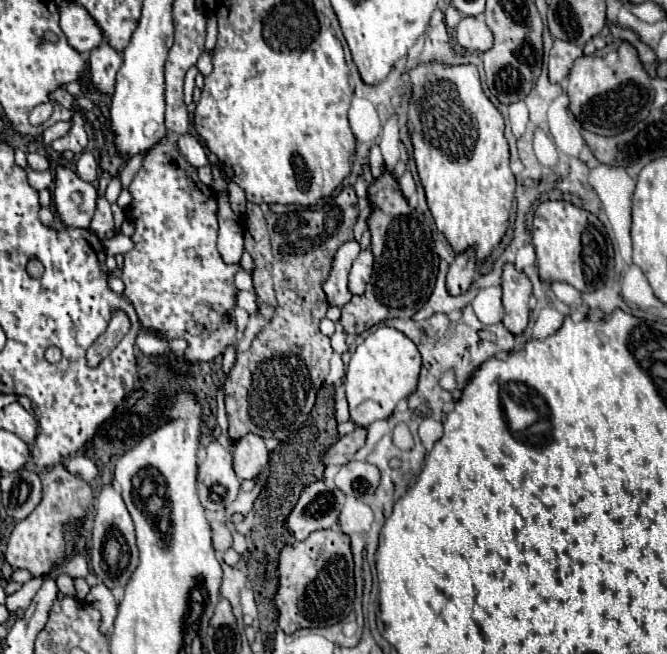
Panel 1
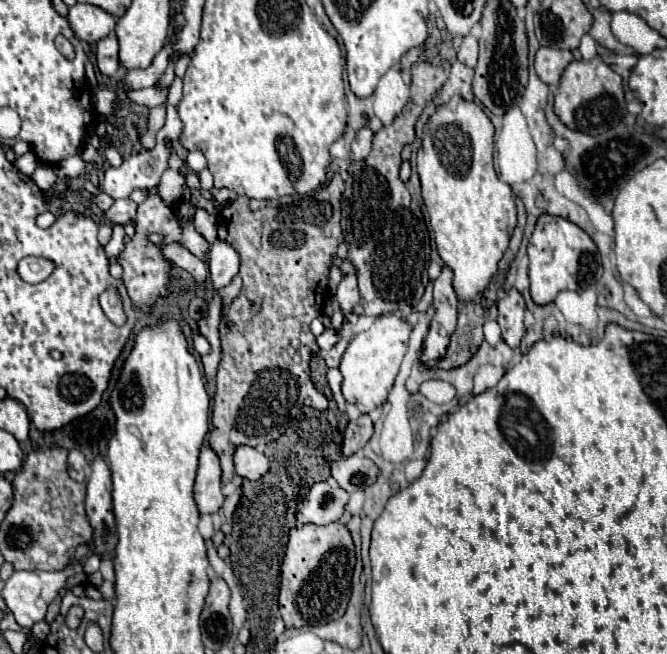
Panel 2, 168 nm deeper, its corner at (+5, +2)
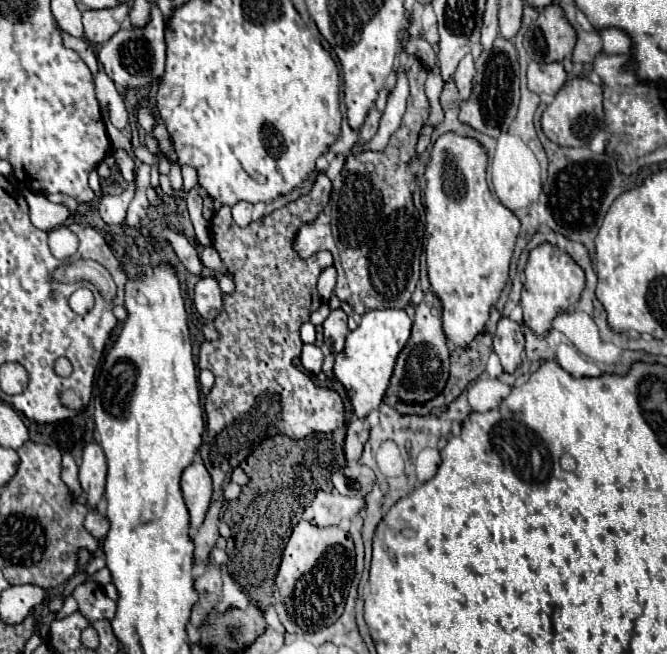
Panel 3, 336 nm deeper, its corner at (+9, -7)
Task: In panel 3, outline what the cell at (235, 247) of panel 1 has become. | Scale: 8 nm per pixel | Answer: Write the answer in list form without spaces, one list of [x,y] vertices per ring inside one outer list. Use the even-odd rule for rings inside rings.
[[[211,277],[199,279],[199,283],[195,285],[193,303],[195,303],[195,309],[205,323],[215,321],[217,315],[221,313],[221,307],[223,307],[223,293],[221,293],[217,281]]]

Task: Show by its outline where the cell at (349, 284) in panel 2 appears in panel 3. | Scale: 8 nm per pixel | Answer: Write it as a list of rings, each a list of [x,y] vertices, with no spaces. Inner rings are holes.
[[[341,309],[331,311],[331,315],[323,323],[323,343],[325,343],[325,347],[339,355],[345,349],[345,337],[347,335],[349,335],[347,313],[343,313]]]

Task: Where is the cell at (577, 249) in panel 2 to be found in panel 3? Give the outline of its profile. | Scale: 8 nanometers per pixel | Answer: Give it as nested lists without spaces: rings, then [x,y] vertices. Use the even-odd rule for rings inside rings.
[[[543,243],[531,251],[527,267],[525,267],[525,275],[527,279],[521,291],[523,319],[525,319],[525,325],[535,335],[545,335],[549,333],[553,319],[561,311],[567,311],[571,305],[579,301],[579,295],[585,287],[585,275],[583,275],[583,269],[569,255],[557,251],[549,243]]]

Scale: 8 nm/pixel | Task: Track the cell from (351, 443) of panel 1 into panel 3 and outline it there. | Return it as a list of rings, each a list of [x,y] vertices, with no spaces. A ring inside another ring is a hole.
[[[351,417],[347,425],[347,439],[345,439],[345,455],[347,461],[357,461],[363,453],[363,445],[369,439],[369,423],[367,419]]]

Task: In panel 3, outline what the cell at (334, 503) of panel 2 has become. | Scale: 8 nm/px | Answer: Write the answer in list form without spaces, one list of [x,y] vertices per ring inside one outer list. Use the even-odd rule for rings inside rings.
[[[319,491],[311,509],[313,509],[313,521],[319,527],[327,527],[327,525],[339,525],[343,521],[343,517],[347,515],[347,519],[355,517],[361,509],[365,507],[363,499],[357,497],[343,497],[337,491],[325,493]]]

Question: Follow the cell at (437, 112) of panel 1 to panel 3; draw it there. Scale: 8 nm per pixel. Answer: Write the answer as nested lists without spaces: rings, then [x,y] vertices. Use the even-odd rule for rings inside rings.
[[[447,133],[435,141],[423,175],[429,283],[443,307],[447,341],[463,349],[485,331],[489,311],[509,279],[509,263],[519,235],[519,219],[493,199],[485,169],[487,155],[475,139]]]

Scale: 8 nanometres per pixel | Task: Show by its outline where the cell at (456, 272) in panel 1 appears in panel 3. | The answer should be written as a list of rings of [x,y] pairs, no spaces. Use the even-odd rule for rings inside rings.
[[[429,291],[425,293],[423,301],[415,307],[415,321],[413,321],[411,337],[397,357],[389,387],[385,391],[385,401],[391,395],[395,395],[397,401],[403,401],[407,405],[427,403],[445,389],[447,379],[449,379],[449,347],[445,341],[445,333],[441,329],[441,303]]]

